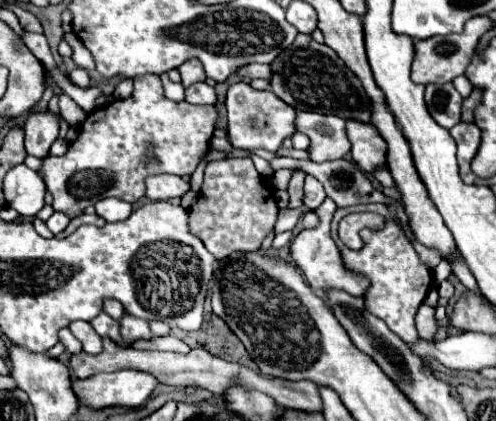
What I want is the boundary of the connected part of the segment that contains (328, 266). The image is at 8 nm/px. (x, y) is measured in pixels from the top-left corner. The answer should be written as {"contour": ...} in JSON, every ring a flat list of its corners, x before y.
{"contour":[[327,197,325,203,321,203,321,207,315,211,321,219,319,227,317,229,307,229,303,233,299,233,291,245,291,257,295,261,295,265,303,271,307,283,319,291,319,289,325,289,325,287,333,287,333,289,343,289,355,297,363,297,365,291,369,289,369,279,359,275,359,273,351,273,343,259,341,259,341,251,337,249,335,241,331,239,331,219,333,219,333,213,337,211,337,205]]}

